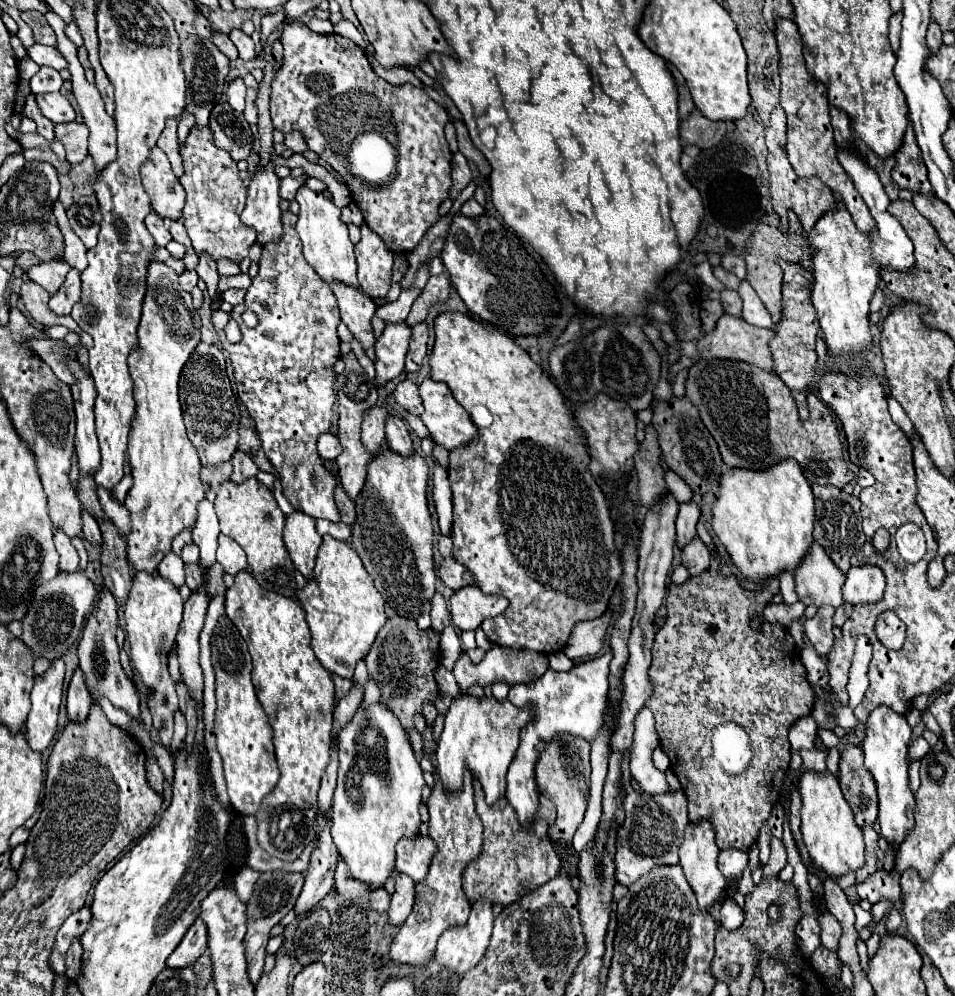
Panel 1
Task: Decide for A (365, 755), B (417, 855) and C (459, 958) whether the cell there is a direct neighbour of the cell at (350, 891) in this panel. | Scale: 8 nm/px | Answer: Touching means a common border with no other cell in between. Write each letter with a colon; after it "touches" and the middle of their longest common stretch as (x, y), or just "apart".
A: touches (352, 874)
B: apart
C: apart

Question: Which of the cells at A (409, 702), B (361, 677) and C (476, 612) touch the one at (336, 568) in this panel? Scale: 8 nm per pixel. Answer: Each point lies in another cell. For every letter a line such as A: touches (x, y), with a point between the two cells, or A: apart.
A: touches (376, 636)
B: touches (356, 665)
C: apart

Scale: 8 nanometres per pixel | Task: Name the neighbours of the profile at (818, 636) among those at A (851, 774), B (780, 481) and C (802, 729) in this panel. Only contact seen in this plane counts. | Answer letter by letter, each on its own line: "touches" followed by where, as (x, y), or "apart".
A: apart
B: apart
C: apart

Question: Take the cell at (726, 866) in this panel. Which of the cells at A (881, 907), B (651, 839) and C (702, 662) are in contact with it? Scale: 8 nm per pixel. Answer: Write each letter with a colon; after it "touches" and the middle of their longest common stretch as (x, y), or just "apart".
A: apart
B: apart
C: touches (734, 848)

